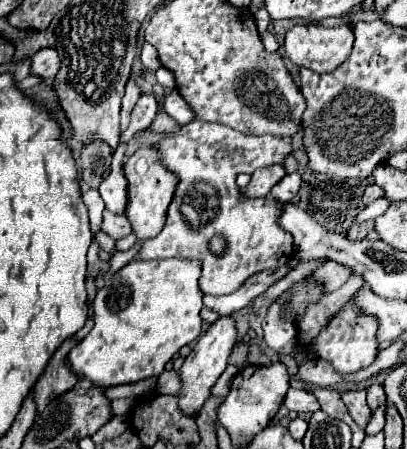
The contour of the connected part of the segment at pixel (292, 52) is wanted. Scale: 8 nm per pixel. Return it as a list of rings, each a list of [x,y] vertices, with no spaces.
[[[295,25],[285,35],[285,55],[291,63],[299,67],[307,67],[315,73],[327,73],[337,69],[353,49],[353,29],[349,25],[337,25],[337,27],[321,27],[321,25],[309,25],[301,27]]]

